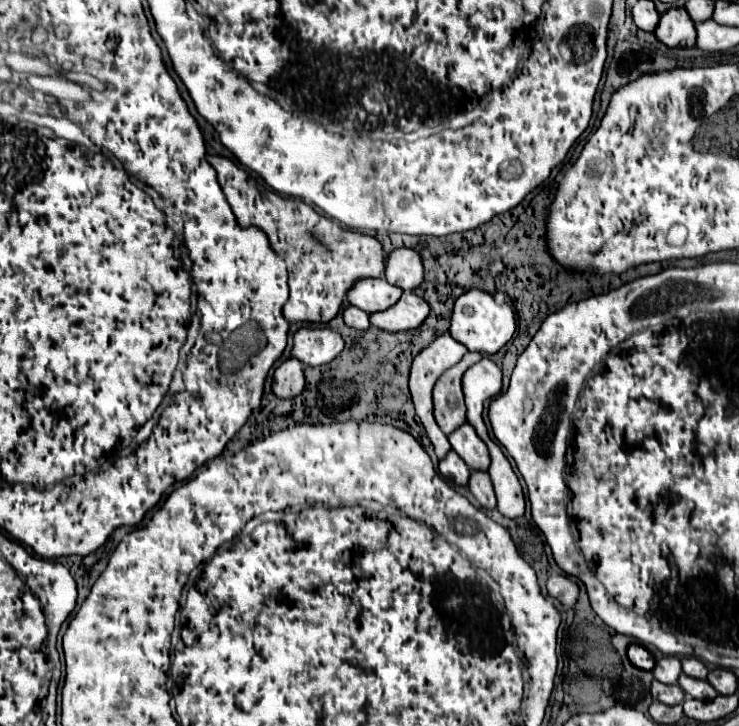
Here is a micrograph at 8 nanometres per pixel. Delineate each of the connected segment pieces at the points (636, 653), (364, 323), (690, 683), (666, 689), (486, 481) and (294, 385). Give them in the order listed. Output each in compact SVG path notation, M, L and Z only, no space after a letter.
M631 644L627 652L629 652L629 660L631 660L637 668L641 668L641 670L653 670L655 658L653 658L653 654L651 654L647 648L643 648L641 644Z
M347 306L343 310L343 320L347 326L351 328L357 328L357 330L367 330L369 328L369 316L367 312L355 308L355 306Z
M681 674L679 676L679 686L693 698L699 698L699 700L713 700L717 696L715 688L707 682L707 680L699 680L699 678L691 678L687 674Z
M657 680L651 686L651 696L667 706L675 706L681 704L685 698L685 692L677 686L677 684L659 684Z
M471 470L469 476L469 490L471 494L479 500L479 504L483 508L495 508L495 492L493 492L493 484L487 472L475 472Z
M285 360L273 374L273 392L279 398L295 398L305 388L305 366L301 360Z

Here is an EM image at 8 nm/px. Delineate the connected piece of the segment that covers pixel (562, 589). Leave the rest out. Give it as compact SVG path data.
M553 574L549 580L547 580L547 592L551 598L557 598L563 606L571 608L575 606L577 602L577 596L579 596L579 586L575 580L571 580L569 576L565 574Z

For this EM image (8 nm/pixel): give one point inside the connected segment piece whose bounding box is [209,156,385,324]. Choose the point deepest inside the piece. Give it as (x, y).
(323, 259)

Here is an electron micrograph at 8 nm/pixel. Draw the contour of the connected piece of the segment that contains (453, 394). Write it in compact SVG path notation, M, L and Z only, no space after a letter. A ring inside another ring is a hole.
M467 352L455 368L449 368L433 388L433 404L435 404L435 420L439 428L449 436L455 428L465 422L465 402L461 392L461 376L463 372L481 360L479 352Z

